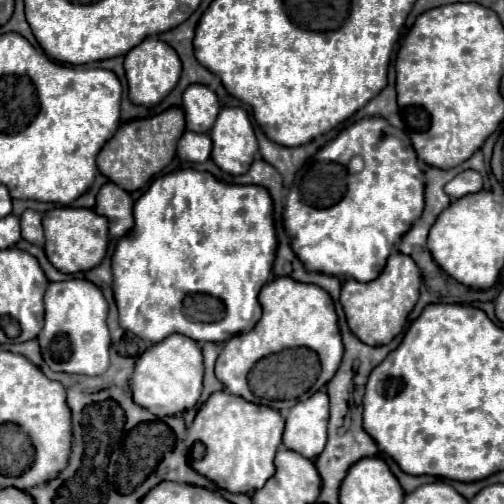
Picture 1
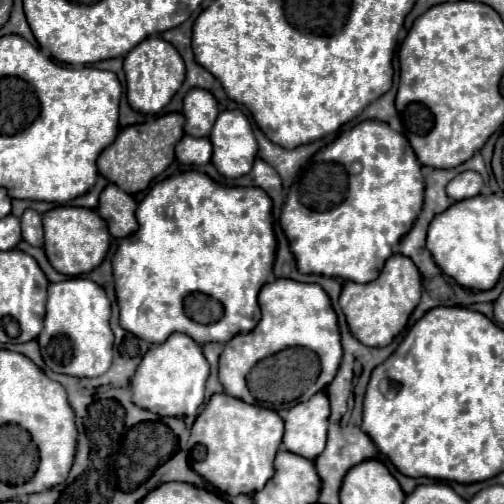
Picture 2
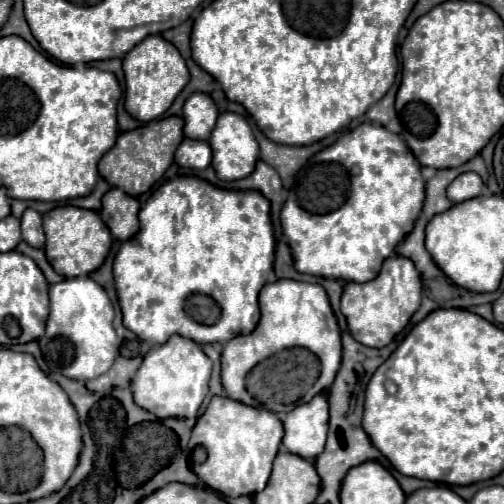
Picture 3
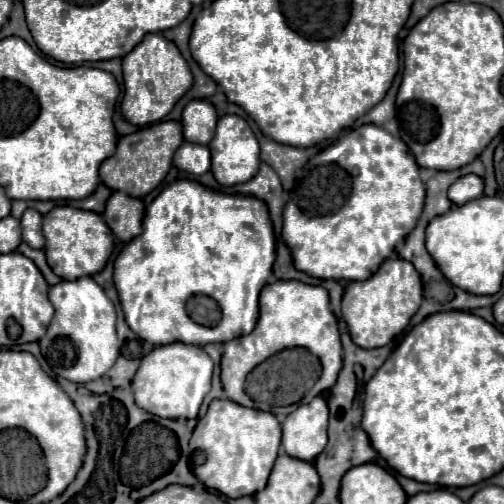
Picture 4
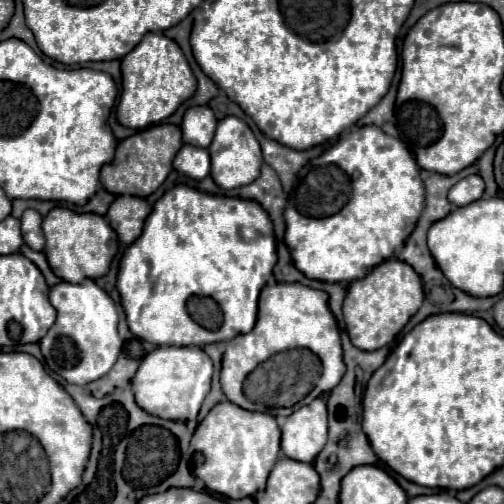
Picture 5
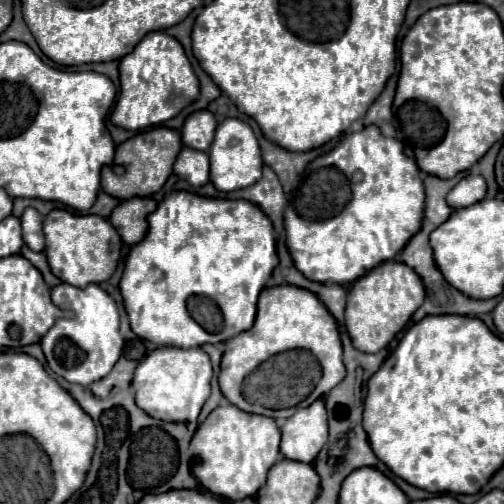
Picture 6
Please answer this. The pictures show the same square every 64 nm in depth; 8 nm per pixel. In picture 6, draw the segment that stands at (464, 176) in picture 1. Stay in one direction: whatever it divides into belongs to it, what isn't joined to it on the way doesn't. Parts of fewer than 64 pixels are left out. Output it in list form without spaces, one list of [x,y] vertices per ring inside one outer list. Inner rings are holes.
[[[468,174],[446,196],[450,208],[466,208],[480,202],[486,196],[486,180],[482,176]]]

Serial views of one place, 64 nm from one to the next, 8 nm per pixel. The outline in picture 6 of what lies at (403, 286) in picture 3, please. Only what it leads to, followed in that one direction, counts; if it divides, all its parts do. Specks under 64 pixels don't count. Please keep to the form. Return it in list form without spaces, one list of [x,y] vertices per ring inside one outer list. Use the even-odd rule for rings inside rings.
[[[394,260],[376,266],[372,272],[356,280],[348,292],[346,330],[352,338],[352,346],[360,352],[370,354],[384,348],[422,306],[424,296],[424,284],[410,266]]]

